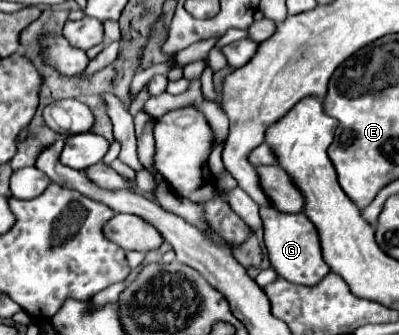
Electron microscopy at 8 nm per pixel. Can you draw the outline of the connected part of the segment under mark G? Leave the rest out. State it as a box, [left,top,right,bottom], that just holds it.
[261,211,329,285]

